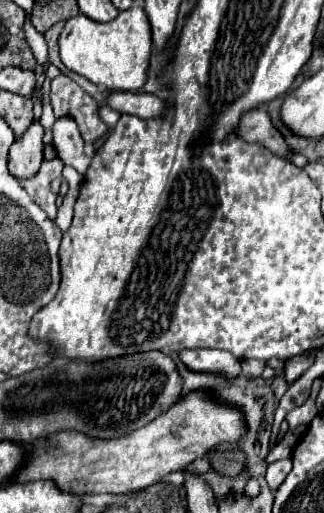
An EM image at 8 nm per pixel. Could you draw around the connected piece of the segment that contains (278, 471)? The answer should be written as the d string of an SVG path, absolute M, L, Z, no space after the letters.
M284 458L284 460L278 460L274 464L268 464L268 470L264 474L268 486L272 490L276 490L286 480L286 476L290 474L290 470L292 470L292 460L290 458Z

